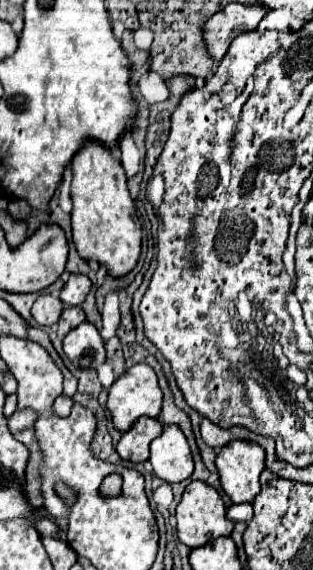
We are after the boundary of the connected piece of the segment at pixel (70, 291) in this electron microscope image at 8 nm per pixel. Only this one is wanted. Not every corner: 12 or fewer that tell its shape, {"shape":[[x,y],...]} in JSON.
{"shape":[[70,274],[60,292],[66,306],[80,306],[90,292],[90,278]]}

